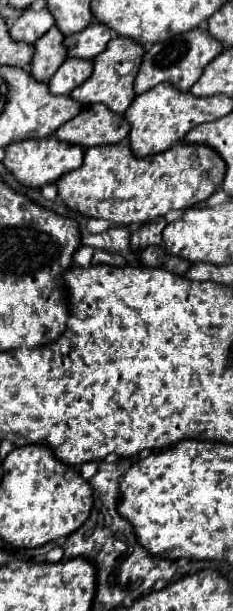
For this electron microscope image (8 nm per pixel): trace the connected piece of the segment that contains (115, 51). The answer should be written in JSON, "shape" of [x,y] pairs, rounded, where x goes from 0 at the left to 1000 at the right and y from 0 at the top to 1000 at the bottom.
{"shape":[[[481,62],[455,75],[455,82],[438,88],[421,88],[403,95],[403,118],[395,124],[343,137],[335,144],[318,144],[300,151],[300,160],[343,167],[352,173],[386,173],[386,170],[455,170],[489,187],[524,190],[541,183],[541,177],[558,173],[567,160],[575,160],[575,147],[567,147],[567,134],[575,124],[592,118],[601,98],[609,98],[609,75],[584,69],[532,69],[532,62]]]}

